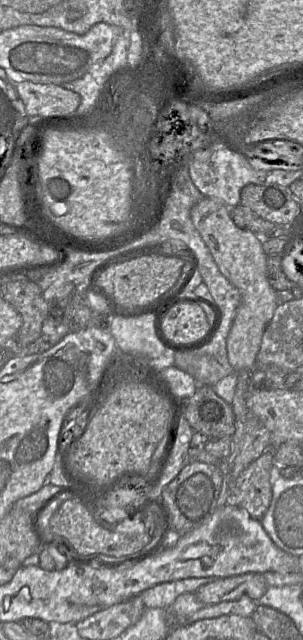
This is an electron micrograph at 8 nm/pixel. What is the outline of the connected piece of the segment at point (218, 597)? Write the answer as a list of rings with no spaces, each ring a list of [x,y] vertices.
[[[246,573],[237,576],[219,578],[201,586],[195,595],[205,605],[239,600],[248,597],[258,601],[267,591],[268,585],[262,574]]]

